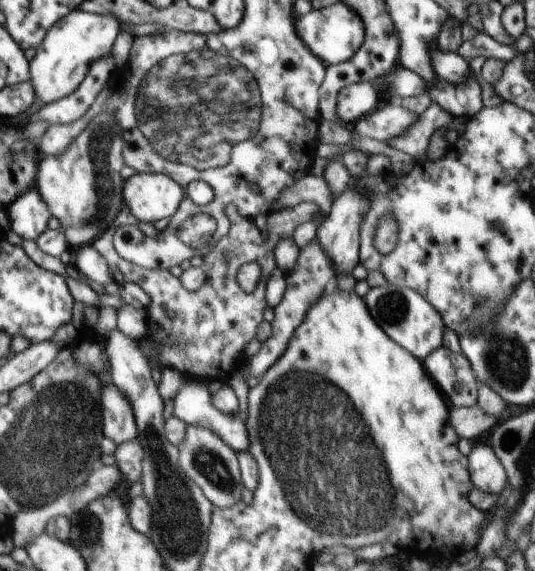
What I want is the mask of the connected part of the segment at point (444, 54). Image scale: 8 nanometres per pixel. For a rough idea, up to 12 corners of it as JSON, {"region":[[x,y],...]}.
{"region":[[429,51],[440,80],[459,85],[472,72],[470,64],[452,51]]}

